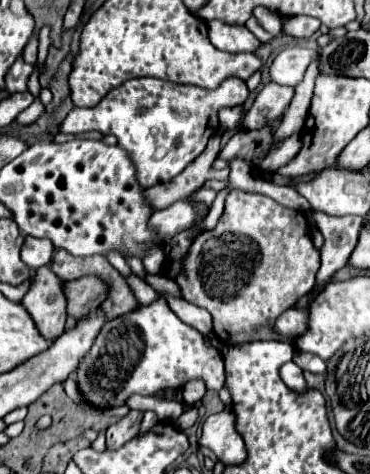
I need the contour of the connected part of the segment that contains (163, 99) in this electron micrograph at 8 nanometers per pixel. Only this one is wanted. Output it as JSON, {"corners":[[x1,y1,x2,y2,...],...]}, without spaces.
{"corners":[[153,77,129,79,109,91,101,99,101,105,91,109,75,107,61,123,61,131,73,135,83,131,115,135,119,139,119,147,131,155,141,185,153,187,179,175,205,149,211,135,217,131,219,109,237,107,247,99,247,95,247,85,235,77,223,81,215,91,195,85,177,85]]}

